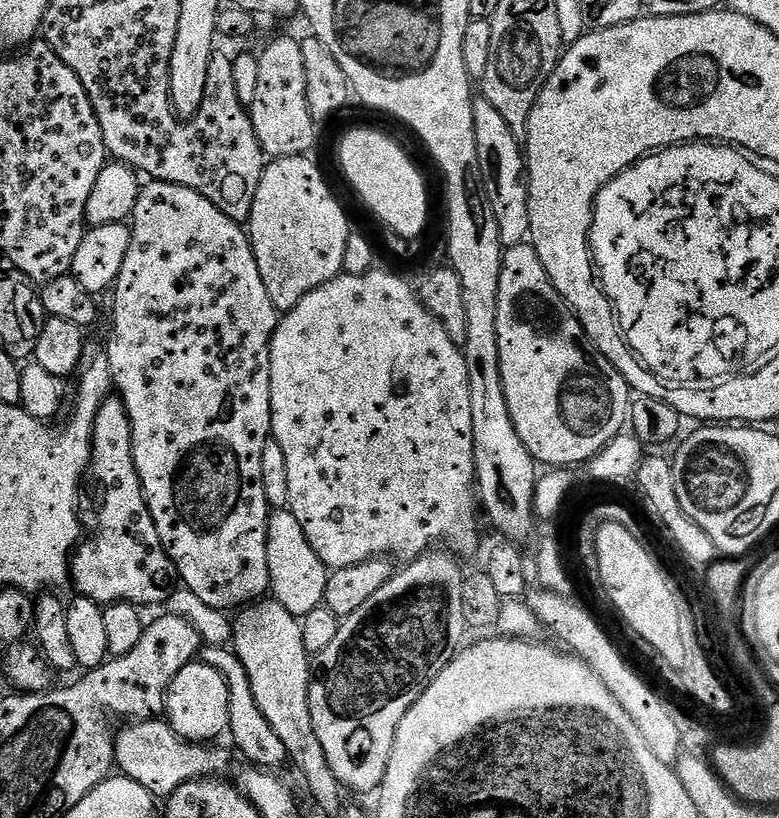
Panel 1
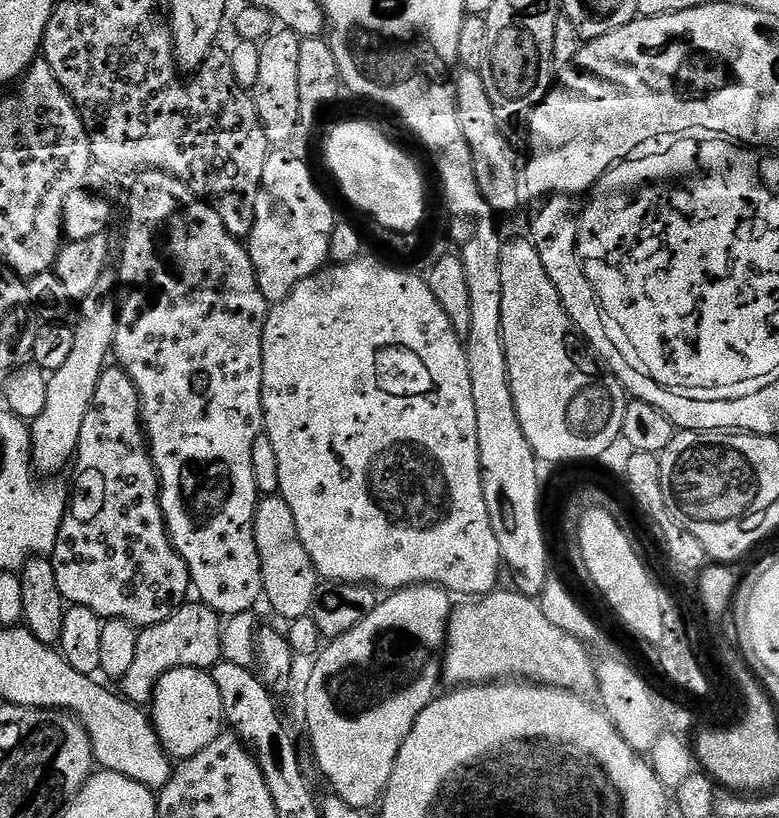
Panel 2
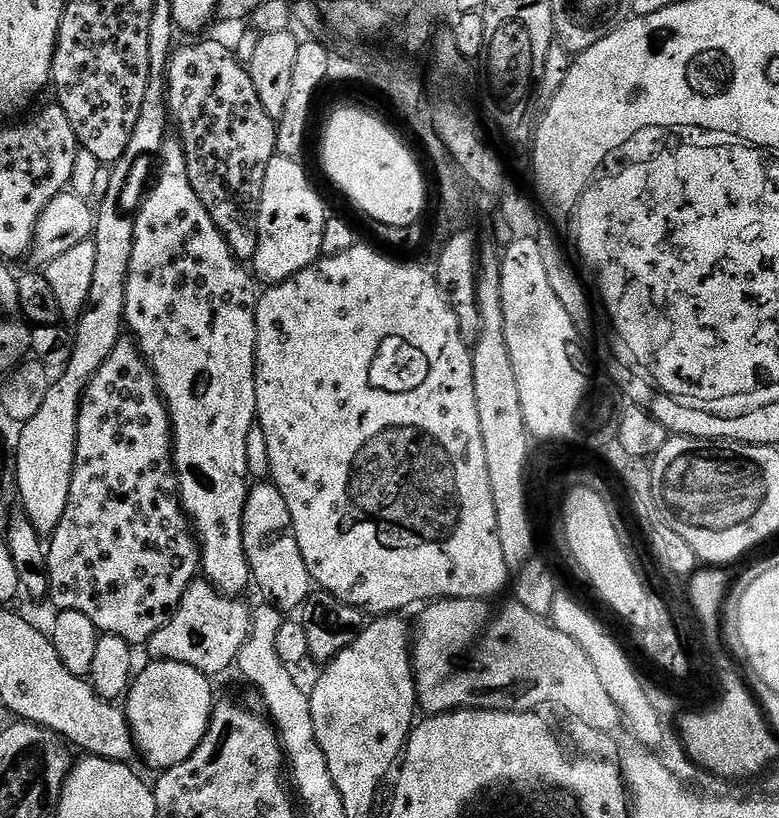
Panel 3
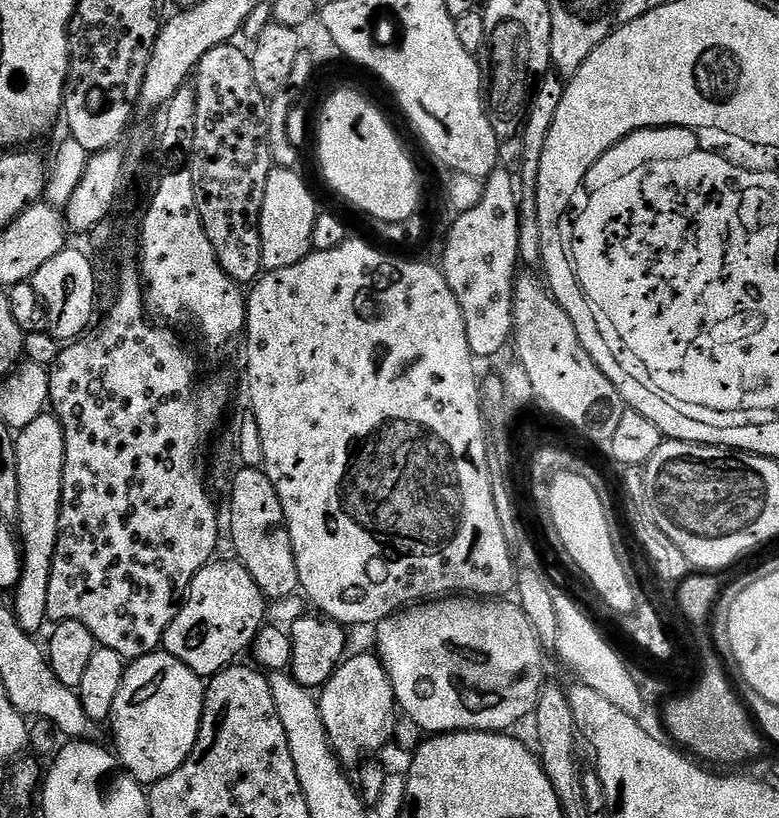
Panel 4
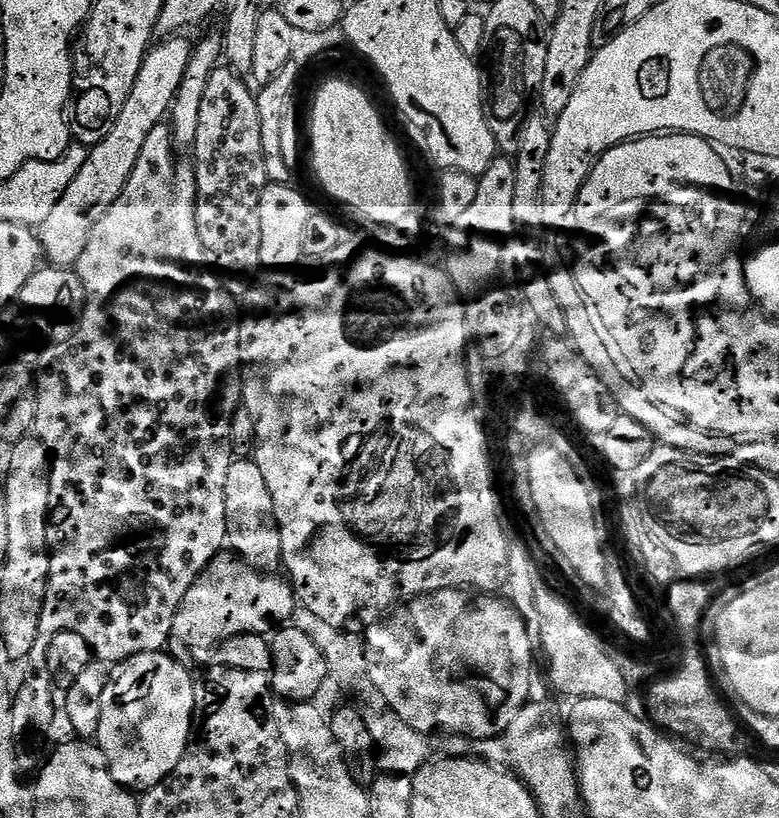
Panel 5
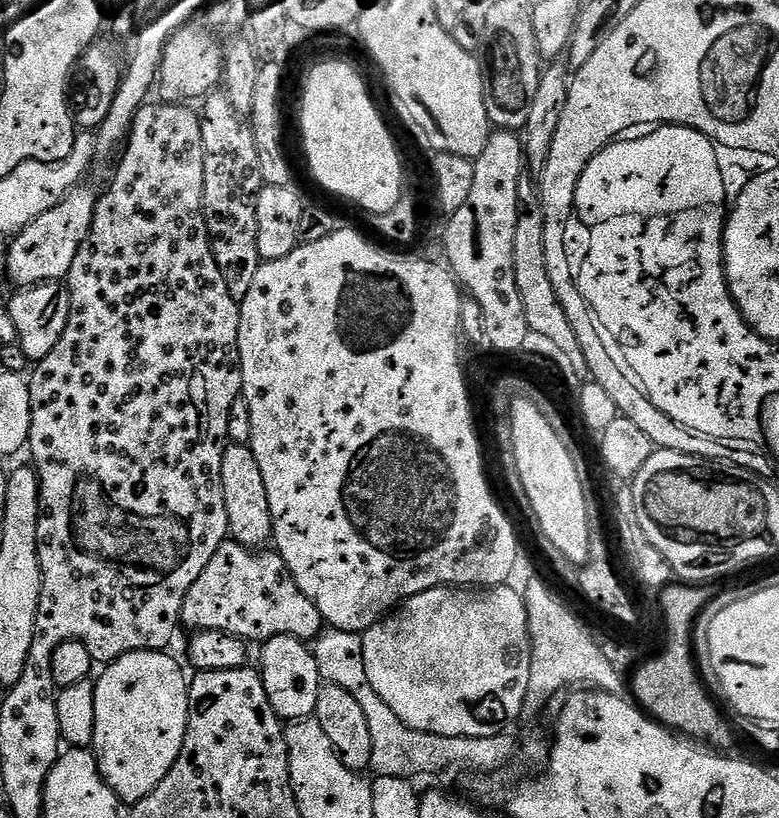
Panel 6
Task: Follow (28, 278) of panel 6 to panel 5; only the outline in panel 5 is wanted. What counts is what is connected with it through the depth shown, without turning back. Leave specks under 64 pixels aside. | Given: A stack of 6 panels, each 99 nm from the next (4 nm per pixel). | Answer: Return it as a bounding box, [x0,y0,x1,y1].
[38,34,194,268]

